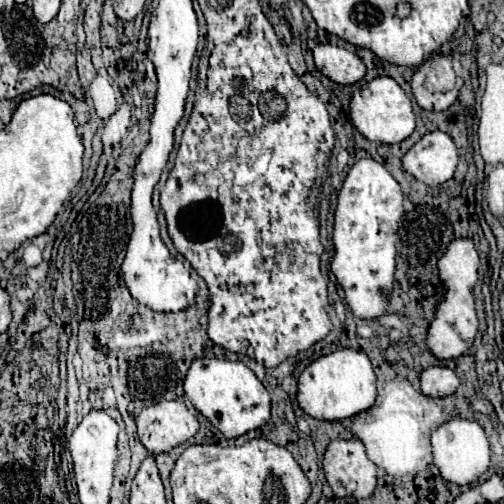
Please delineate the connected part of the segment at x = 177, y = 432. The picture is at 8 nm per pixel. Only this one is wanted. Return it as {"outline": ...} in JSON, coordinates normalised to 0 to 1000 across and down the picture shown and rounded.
{"outline":[[[325,794],[270,825],[274,869],[302,897],[333,897],[393,857],[389,825],[357,794]]]}

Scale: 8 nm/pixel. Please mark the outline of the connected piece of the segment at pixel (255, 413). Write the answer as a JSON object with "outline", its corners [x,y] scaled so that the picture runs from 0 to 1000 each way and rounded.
{"outline":[[[433,710],[385,714],[365,750],[365,782],[385,810],[448,869],[472,869],[536,833],[536,778],[484,718]]]}

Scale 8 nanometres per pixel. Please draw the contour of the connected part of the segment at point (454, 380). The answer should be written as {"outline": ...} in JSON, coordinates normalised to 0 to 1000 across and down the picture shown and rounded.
{"outline":[[[857,726],[837,738],[837,778],[849,790],[881,790],[905,778],[913,766],[909,746],[889,726]]]}

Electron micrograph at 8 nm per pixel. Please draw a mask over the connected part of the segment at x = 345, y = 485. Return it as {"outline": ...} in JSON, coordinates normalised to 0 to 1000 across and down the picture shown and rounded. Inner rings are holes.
{"outline":[[[663,873],[643,901],[643,940],[667,988],[730,988],[746,972],[746,921],[726,905],[714,873]]]}

